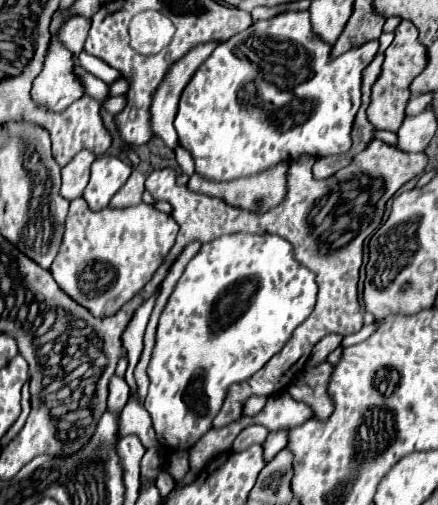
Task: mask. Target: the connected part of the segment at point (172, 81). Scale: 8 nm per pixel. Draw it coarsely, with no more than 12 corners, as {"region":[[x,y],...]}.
{"region":[[217,42],[177,60],[151,100],[151,130],[175,148],[177,102]]}

